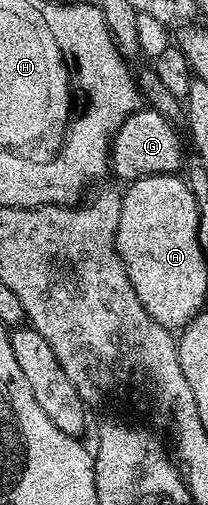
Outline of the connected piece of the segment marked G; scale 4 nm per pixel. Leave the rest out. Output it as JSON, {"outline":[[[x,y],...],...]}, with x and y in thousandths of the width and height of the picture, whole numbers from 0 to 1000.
{"outline":[[[716,210],[668,212],[659,222],[625,224],[529,283],[529,341],[601,360],[639,360],[697,349],[870,343],[875,277],[837,251],[822,240]]]}

